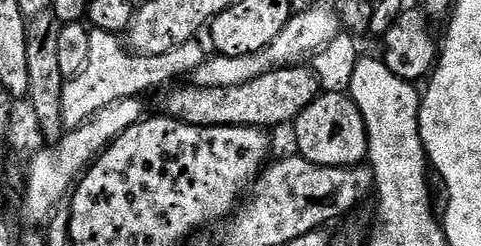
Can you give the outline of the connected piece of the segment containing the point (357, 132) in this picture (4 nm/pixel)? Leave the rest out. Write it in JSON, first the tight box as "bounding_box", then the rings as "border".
{"bounding_box":[294,92,367,167],"border":[[[322,92],[294,119],[294,140],[299,157],[328,167],[357,167],[367,159],[365,124],[347,93]]]}

